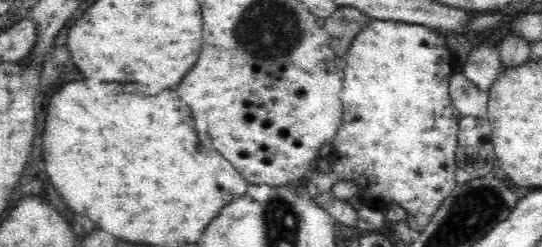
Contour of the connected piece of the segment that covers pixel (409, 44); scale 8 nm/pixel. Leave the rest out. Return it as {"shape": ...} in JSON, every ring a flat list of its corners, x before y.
{"shape":[[372,19,370,24,363,28,356,38,352,41,350,49,345,56,346,66,343,68,343,88,339,92,340,105,342,105,342,120,336,134,333,136,330,145,332,153,327,159,333,164,328,171,319,171,316,169,308,176,310,181,302,187,313,198,316,198,325,193,331,193,333,184,338,181,354,181,359,187,357,194,362,204,374,205,376,210,382,210,390,204,398,204,400,208,404,208,408,214,414,218,421,220,422,216,426,215,430,218,442,204,442,201,452,192,457,186,455,159,457,149,457,134,459,131,459,120,461,116,452,104,449,95,449,80,456,72,456,62,446,40,443,39,443,34,437,32,435,28,428,28,420,24,406,24,396,21,376,20]]}

